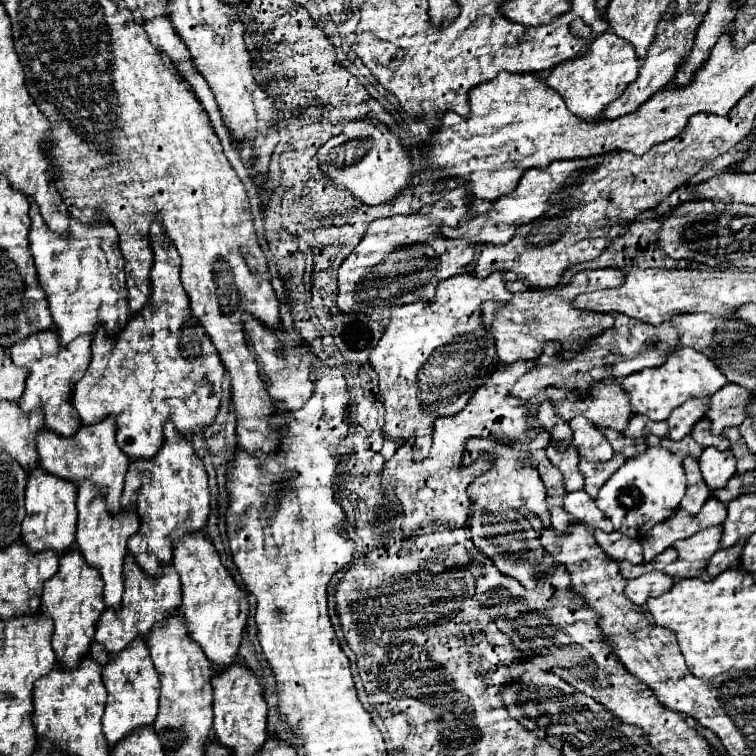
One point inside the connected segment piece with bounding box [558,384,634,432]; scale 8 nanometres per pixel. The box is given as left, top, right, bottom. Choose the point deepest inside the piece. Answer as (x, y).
(605, 405)

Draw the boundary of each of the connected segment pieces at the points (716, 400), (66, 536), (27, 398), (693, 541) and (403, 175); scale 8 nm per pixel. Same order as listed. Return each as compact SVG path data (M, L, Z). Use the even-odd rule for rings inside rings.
M726 384L710 398L710 410L706 418L712 422L712 434L722 434L728 426L740 426L748 418L748 406L752 404L754 394L746 388Z
M34 468L28 472L26 486L26 518L22 520L22 540L32 552L54 550L64 554L74 544L74 524L76 524L76 494L78 486L70 484L70 480L58 480L58 476L50 476L50 472L42 472L42 468Z
M50 328L46 332L34 332L34 336L28 336L10 348L12 362L16 366L30 370L30 376L26 378L26 390L20 400L20 408L24 412L30 412L38 404L42 404L46 414L46 426L58 432L60 436L74 436L76 430L80 428L78 414L70 404L70 396L74 384L84 376L90 364L90 346L92 346L92 336L80 336L78 340L62 348L58 346L58 336L54 336L54 328Z
M712 526L702 532L696 532L686 540L678 540L674 548L678 550L680 560L706 560L716 550L720 550L720 538L722 538L722 526Z
M364 120L348 122L342 134L328 140L318 150L318 162L336 186L348 188L356 198L370 206L392 202L404 186L418 176L416 164L412 164L410 154L400 146L398 138L386 126Z

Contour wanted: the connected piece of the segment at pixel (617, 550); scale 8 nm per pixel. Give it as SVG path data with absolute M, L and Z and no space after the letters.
M596 530L594 538L602 546L602 550L614 560L628 560L632 564L642 564L644 562L640 542L630 538L630 536L622 536L620 532L604 534L602 530Z

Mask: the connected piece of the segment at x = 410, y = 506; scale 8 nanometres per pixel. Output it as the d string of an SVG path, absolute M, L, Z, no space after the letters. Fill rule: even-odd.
M516 362L498 368L488 376L488 380L472 394L468 404L454 416L444 416L434 422L434 444L430 448L428 458L420 464L412 460L412 444L402 444L395 454L384 464L381 479L394 486L398 502L403 508L402 528L406 534L414 533L426 520L438 522L444 520L446 524L452 522L454 526L463 526L471 514L472 500L466 488L472 484L476 476L490 468L488 460L476 460L472 466L462 468L462 458L466 452L466 442L470 438L490 438L490 440L504 440L522 436L528 424L528 408L514 396L510 396L512 384L534 368L538 362Z

